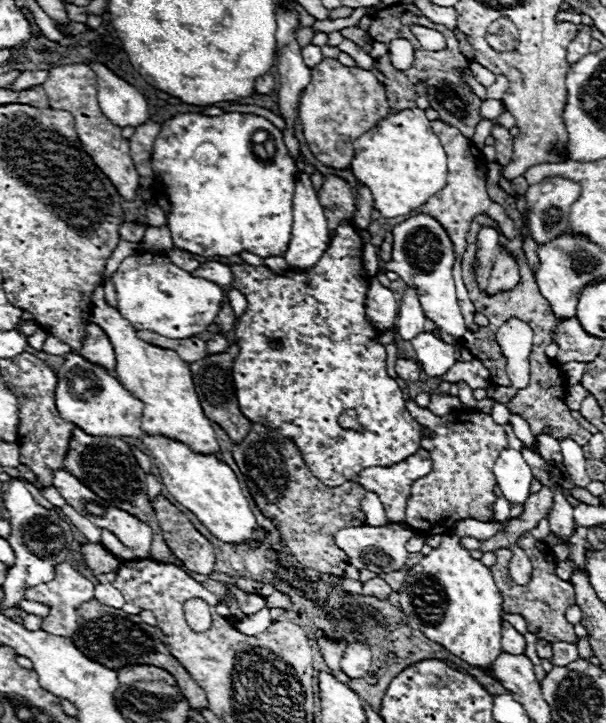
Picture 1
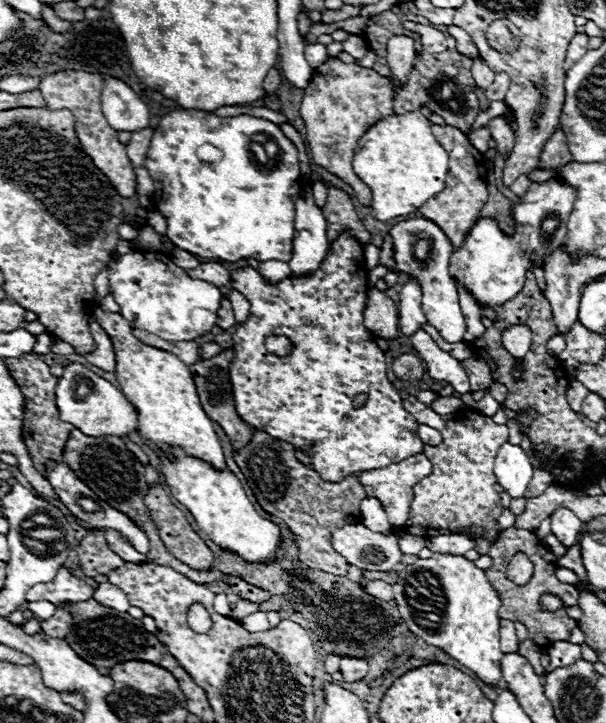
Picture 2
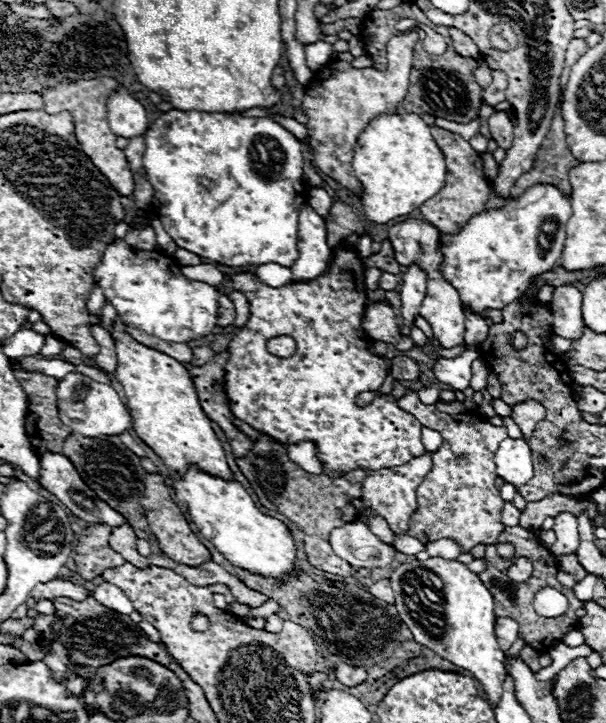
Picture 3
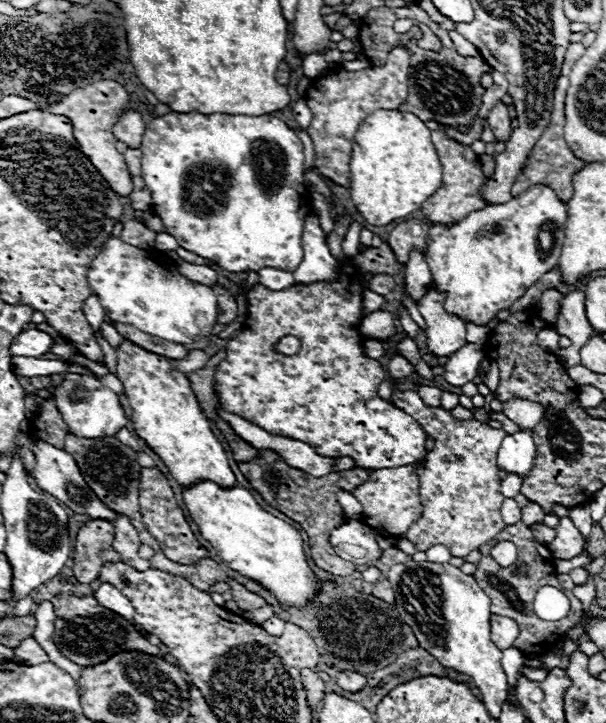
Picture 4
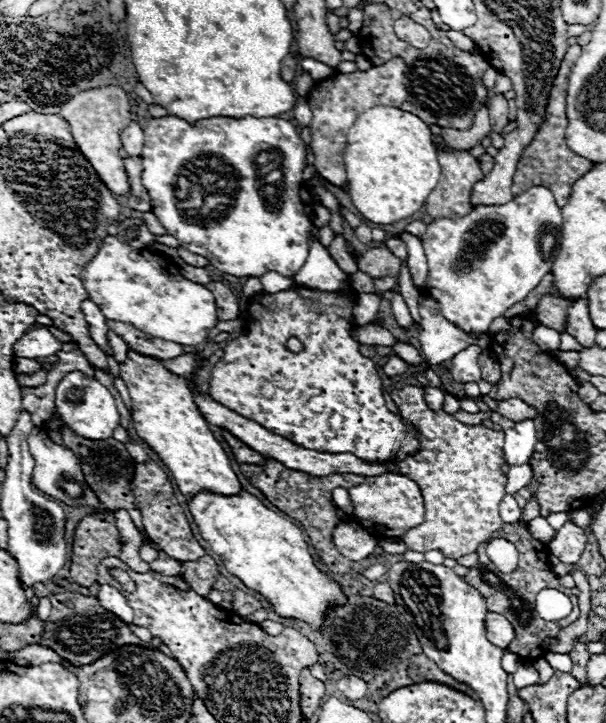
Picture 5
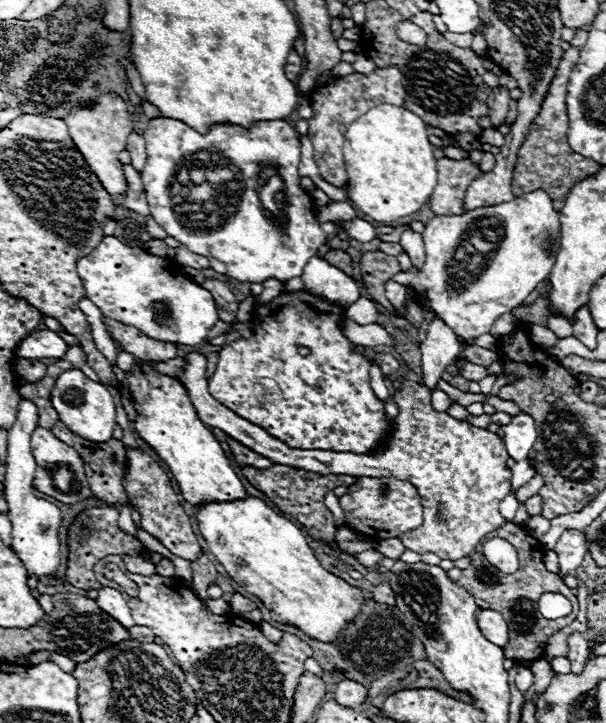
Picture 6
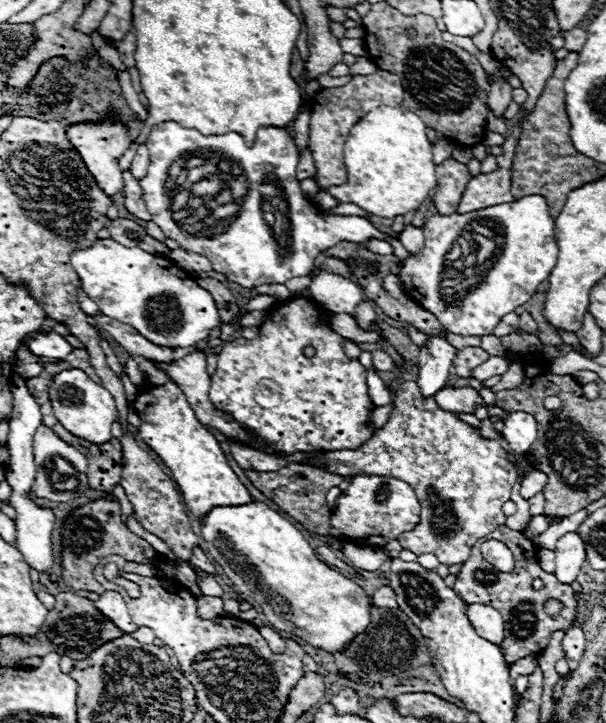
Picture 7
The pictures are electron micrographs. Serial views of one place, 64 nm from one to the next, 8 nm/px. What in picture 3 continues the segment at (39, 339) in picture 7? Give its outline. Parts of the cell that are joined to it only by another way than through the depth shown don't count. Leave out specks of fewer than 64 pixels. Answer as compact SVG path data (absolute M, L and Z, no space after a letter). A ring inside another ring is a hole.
M28 328L18 330L14 336L6 338L2 344L8 358L36 356L36 354L40 354L42 346L44 346L44 336L34 330L28 330Z

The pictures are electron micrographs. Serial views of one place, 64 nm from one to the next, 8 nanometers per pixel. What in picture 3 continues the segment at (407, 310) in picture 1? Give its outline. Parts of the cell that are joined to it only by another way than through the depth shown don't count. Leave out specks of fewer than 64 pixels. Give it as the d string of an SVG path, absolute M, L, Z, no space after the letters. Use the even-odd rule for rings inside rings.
M410 264L406 274L404 274L404 280L402 280L402 288L400 288L400 296L402 296L402 330L410 330L410 324L414 322L414 316L418 314L420 310L420 304L426 296L426 284L428 284L428 274L416 266L416 264Z

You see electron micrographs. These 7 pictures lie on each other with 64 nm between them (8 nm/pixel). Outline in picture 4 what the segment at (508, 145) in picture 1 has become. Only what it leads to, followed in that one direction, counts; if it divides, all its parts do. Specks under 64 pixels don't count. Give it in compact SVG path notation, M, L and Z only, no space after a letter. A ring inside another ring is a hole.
M500 100L500 102L496 102L496 106L488 112L488 126L490 126L490 130L494 132L494 136L498 138L498 140L508 140L508 136L510 136L510 132L512 132L512 128L510 128L510 116L508 116L508 108L506 108L506 104Z

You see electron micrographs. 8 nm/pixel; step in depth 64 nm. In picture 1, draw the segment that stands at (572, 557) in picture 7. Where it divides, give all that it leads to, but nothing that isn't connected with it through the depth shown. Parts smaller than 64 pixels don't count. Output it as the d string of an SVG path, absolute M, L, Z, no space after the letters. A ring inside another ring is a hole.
M562 492L554 494L554 506L552 506L552 512L548 514L548 522L550 522L550 530L564 540L570 540L570 536L574 534L574 528L576 528L574 508L566 502Z

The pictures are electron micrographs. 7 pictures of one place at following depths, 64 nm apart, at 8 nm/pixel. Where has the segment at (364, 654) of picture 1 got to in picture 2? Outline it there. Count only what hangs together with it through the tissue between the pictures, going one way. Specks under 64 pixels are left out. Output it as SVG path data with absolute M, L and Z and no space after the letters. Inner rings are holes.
M342 658L340 660L340 674L342 674L344 682L362 680L368 674L368 662L356 660L356 658Z

